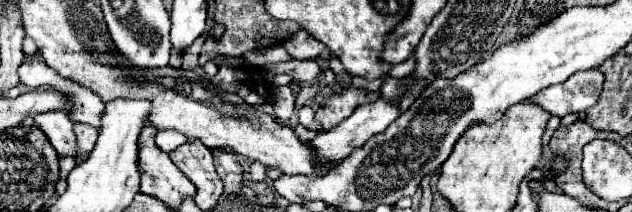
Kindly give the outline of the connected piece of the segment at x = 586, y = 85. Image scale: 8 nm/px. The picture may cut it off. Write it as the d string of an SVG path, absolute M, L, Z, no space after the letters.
M594 67L588 71L578 71L564 83L540 91L530 101L538 103L542 109L558 117L564 117L574 111L584 113L588 107L592 107L592 103L596 103L596 97L600 97L602 85L604 73L598 67Z

